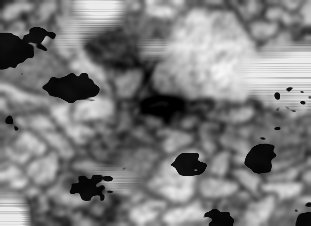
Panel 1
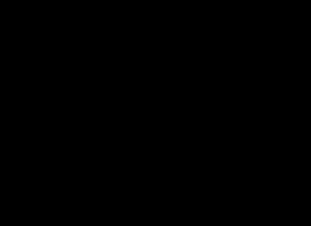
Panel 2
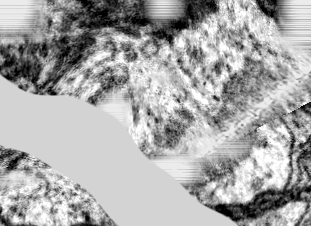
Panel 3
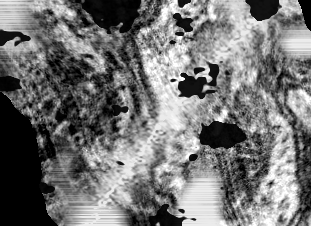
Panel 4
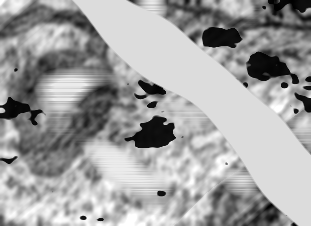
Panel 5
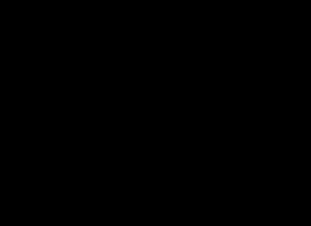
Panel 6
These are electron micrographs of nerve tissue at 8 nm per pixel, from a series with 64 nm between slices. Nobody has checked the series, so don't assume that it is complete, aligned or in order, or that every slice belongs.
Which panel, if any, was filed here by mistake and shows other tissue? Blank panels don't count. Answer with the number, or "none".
1

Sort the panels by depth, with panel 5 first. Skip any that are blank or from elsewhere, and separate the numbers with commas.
5, 3, 4

